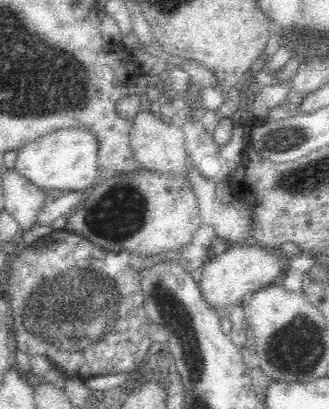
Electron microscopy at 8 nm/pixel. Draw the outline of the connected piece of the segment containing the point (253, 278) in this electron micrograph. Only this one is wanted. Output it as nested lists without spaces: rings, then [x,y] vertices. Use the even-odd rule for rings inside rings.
[[[234,243],[223,254],[209,257],[210,259],[201,266],[202,272],[198,280],[209,303],[220,305],[222,313],[233,305],[244,303],[251,293],[278,284],[288,265],[288,257],[278,246],[266,248],[252,243]]]

